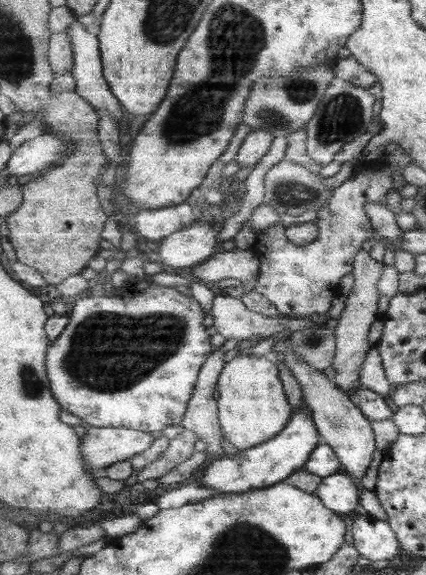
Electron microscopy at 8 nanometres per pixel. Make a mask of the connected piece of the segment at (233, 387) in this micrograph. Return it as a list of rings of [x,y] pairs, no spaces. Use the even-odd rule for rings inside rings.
[[[238,355],[224,367],[219,381],[219,408],[225,437],[240,451],[253,449],[283,433],[295,407],[282,383],[281,370],[268,356]]]

